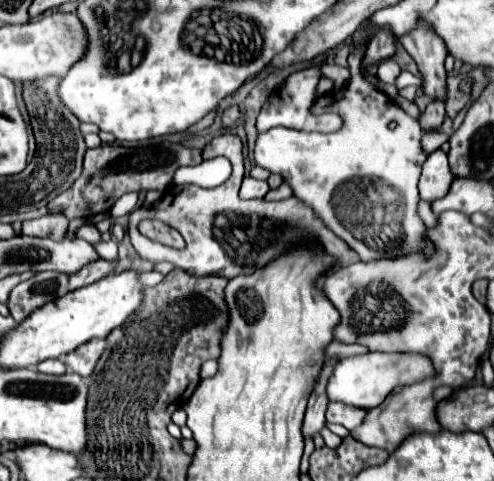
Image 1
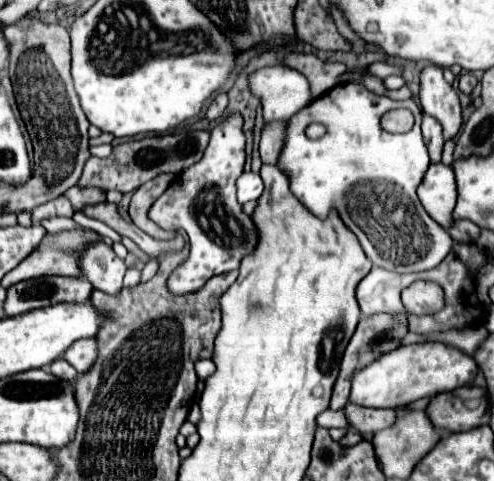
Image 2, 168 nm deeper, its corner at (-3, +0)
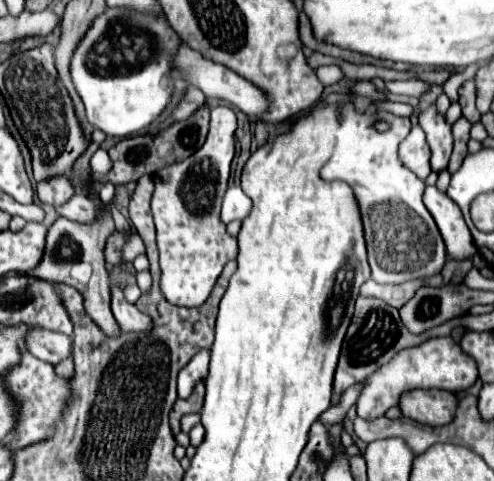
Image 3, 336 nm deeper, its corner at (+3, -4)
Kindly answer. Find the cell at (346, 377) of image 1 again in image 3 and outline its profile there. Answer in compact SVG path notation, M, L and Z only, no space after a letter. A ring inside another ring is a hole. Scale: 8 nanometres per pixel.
M450 336L432 338L420 346L400 350L388 364L380 366L372 376L368 376L360 388L360 396L356 400L356 412L360 418L366 420L380 418L386 414L388 408L400 404L400 396L406 390L442 388L450 392L462 392L468 390L476 382L476 378L478 378L476 362L470 356L466 356L460 350L460 346L454 344L454 340L450 340Z

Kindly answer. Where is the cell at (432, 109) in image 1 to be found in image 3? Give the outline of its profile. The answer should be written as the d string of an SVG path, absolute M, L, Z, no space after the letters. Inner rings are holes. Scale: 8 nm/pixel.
M414 126L412 132L408 134L408 138L400 144L400 160L402 160L402 164L412 168L412 172L420 180L426 180L430 176L430 172L432 172L430 154L432 152L428 152L428 142L424 140L424 130L420 126Z

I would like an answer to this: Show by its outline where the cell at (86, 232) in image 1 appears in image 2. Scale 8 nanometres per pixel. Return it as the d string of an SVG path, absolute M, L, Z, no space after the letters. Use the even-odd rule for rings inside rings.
M54 216L54 218L48 218L48 220L42 220L42 226L48 232L62 232L62 230L78 228L78 224L72 218L64 218L64 216Z

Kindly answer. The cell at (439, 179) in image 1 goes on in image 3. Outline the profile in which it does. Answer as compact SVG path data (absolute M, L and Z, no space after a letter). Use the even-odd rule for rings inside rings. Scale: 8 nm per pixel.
M426 186L422 200L428 212L432 214L434 222L438 224L448 256L454 260L472 258L476 254L474 240L462 218L460 208L456 208L456 204L448 198L448 194L438 190L436 186Z

